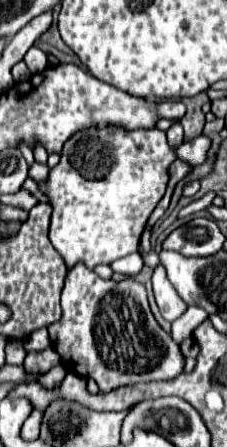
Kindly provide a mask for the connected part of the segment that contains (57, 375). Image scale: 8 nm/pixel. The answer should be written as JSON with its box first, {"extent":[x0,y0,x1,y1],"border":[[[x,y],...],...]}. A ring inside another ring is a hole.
{"extent":[38,364,66,390],"border":[[[60,364],[60,366],[52,368],[48,374],[44,374],[44,376],[38,378],[38,380],[42,382],[42,386],[44,386],[46,390],[54,390],[54,388],[60,386],[60,382],[64,380],[64,374],[66,374],[66,370],[64,370],[64,366]]]}

